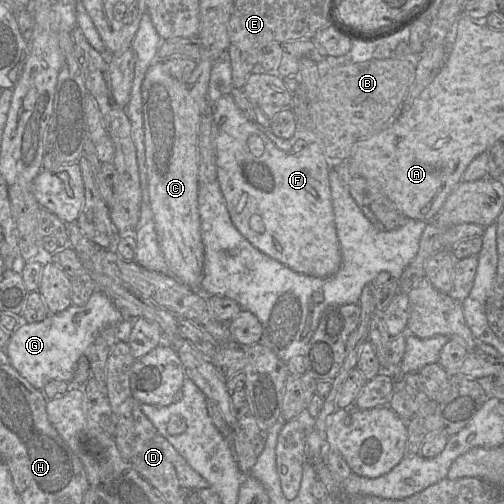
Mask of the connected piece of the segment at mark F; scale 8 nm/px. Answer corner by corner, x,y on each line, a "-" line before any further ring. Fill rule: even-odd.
225,94
213,104
213,140
216,150
217,181
224,195
231,220
239,232
259,251
279,261
291,270
314,277
327,277
333,275
341,266
341,249
337,237
335,218
332,206
331,191
329,185
330,160
324,154
318,142
308,142
307,147
300,153
293,154
279,149
261,131
255,121
248,119
235,104
230,94

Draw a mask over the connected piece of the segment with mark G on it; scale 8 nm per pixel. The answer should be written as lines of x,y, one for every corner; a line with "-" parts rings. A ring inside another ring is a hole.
97,289
89,301
82,306
71,305
62,312
50,314
40,322
27,323
16,329
11,334
5,352
12,366
36,389
43,389
51,380
71,382
79,359
85,355
86,349
93,344
100,331
107,326
119,324
123,320
121,311
113,301
102,290

